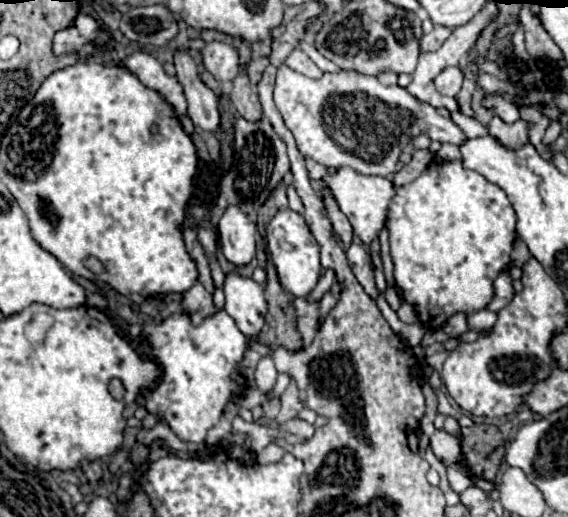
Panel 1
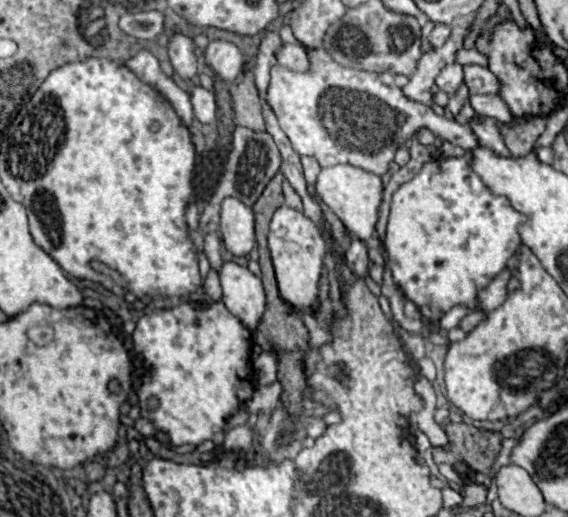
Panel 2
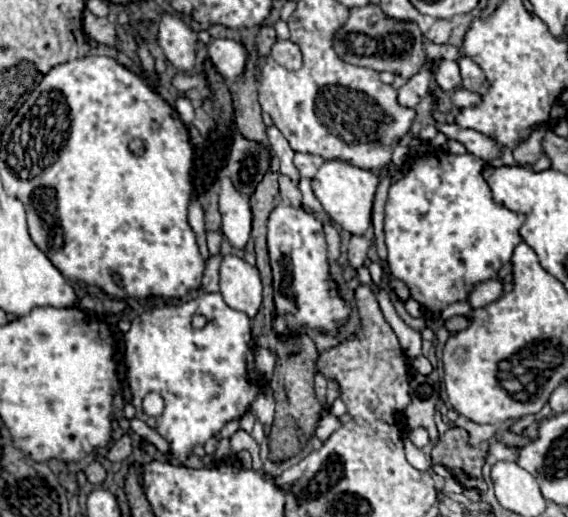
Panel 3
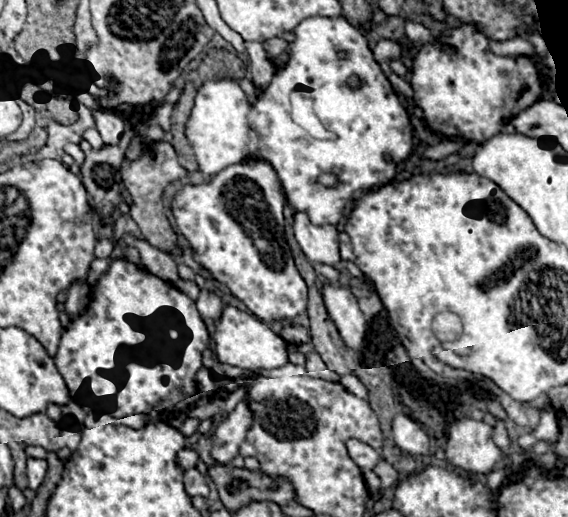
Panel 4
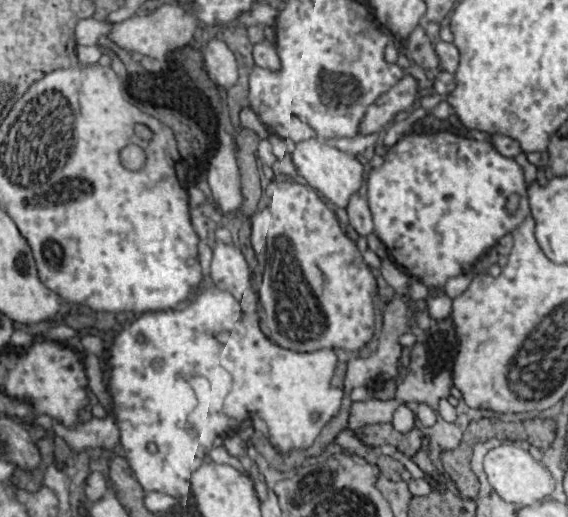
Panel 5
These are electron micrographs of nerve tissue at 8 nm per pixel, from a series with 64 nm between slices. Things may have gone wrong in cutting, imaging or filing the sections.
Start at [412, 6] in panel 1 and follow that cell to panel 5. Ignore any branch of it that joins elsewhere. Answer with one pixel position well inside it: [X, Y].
[398, 10]

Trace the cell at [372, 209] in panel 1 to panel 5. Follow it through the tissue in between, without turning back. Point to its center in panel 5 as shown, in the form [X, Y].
[331, 171]

